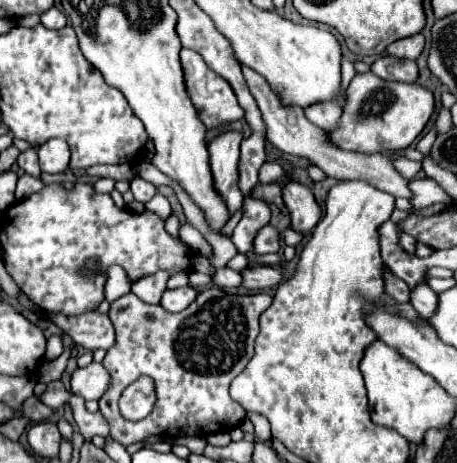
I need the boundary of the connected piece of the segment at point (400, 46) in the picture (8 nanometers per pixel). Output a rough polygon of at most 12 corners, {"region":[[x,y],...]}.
{"region":[[423,34],[401,38],[389,44],[387,54],[417,60]]}

